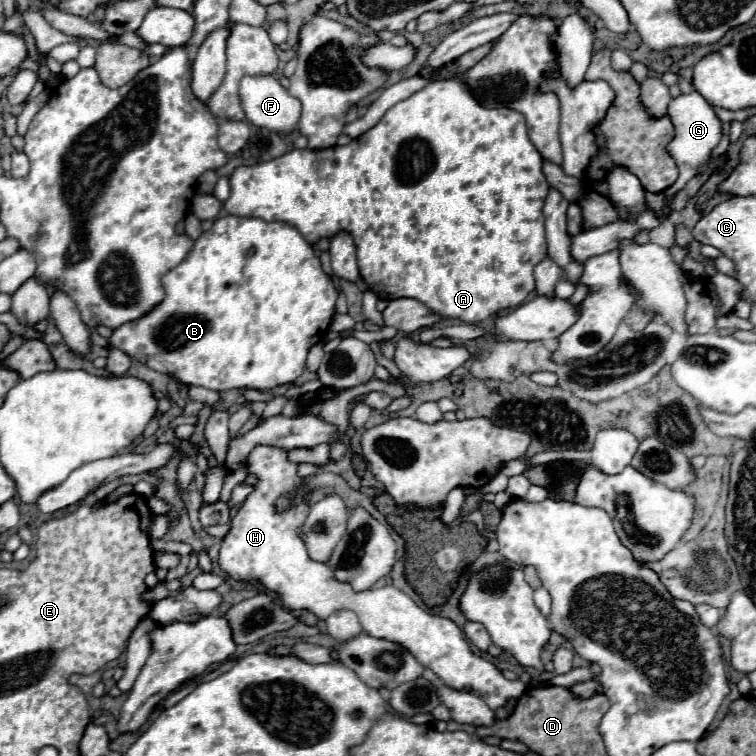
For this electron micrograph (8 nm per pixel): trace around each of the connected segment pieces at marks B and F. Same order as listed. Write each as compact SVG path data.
M222 216L222 218L214 220L214 226L194 242L194 248L190 250L190 254L164 276L162 284L166 290L166 298L148 316L116 328L112 332L112 336L108 338L108 348L110 346L120 348L122 352L128 352L128 356L132 356L134 360L150 366L156 372L170 374L170 376L178 378L182 384L204 386L204 388L218 390L218 392L230 390L230 388L272 390L282 384L292 384L304 372L306 354L308 354L310 346L320 342L320 338L314 338L314 336L324 334L328 330L330 320L336 312L336 298L338 298L338 290L332 284L332 280L322 272L320 260L314 254L312 246L302 238L302 234L294 226L290 226L286 222L266 222L260 218L242 218L242 216Z
M244 76L240 82L240 100L246 114L246 120L258 128L268 128L272 132L290 132L298 126L300 118L300 100L290 96L282 84L272 76Z

